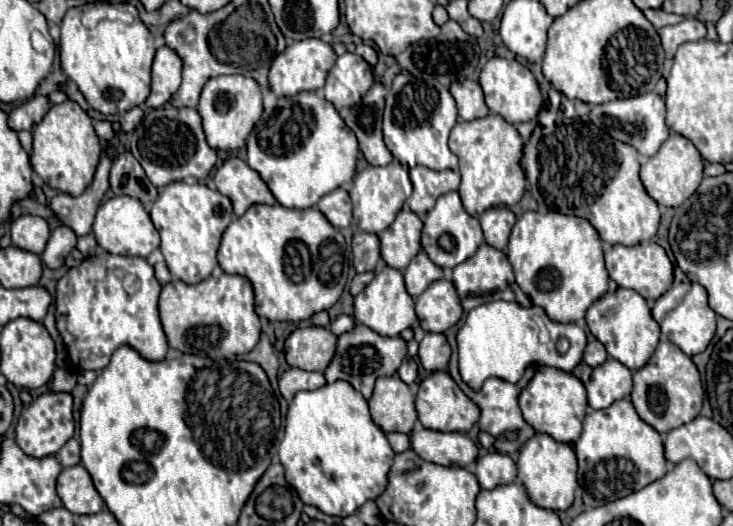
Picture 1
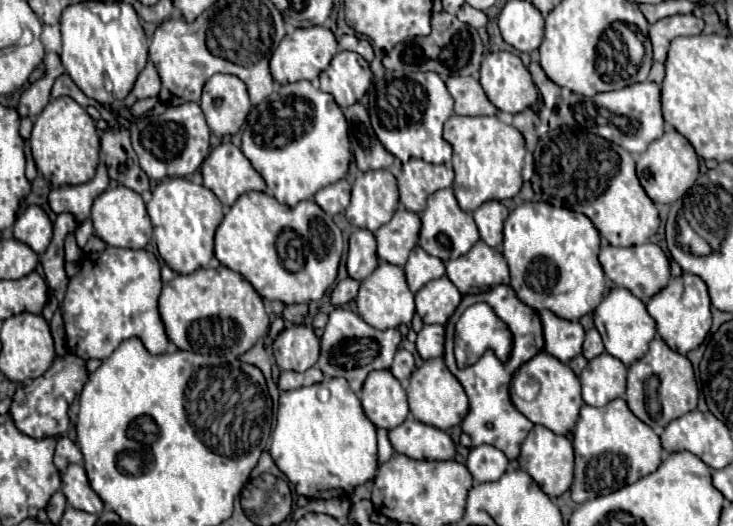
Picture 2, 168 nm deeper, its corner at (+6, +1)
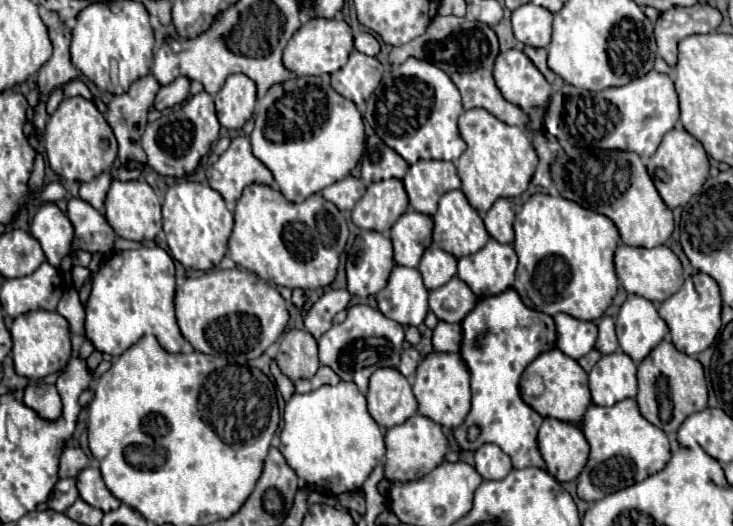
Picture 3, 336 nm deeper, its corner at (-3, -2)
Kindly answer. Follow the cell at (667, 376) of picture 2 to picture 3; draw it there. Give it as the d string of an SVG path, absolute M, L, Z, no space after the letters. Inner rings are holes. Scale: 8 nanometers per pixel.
M663 339L637 367L639 379L639 393L637 403L641 415L651 421L655 427L663 429L665 433L677 431L681 423L691 415L707 407L707 383L703 375L703 367L697 359L681 353L675 345ZM671 397L673 397L673 411L671 411Z

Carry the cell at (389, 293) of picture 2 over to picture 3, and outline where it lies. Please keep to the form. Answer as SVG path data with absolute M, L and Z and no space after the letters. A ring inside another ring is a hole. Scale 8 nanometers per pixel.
M395 265L387 287L377 293L377 303L385 317L391 317L401 325L421 325L429 311L421 273L411 267Z

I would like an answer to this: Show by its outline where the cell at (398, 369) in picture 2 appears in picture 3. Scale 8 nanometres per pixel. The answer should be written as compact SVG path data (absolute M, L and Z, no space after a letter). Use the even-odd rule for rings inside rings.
M409 347L409 349L403 351L403 355L401 355L401 363L399 363L397 369L399 369L405 377L409 377L409 375L415 373L419 361L421 361L421 355L417 353L417 349L415 349L415 347Z

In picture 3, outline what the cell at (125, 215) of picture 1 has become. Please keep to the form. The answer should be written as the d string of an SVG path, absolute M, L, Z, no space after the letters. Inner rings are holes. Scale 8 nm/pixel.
M115 179L105 201L105 217L115 233L131 241L149 241L161 231L161 201L153 187L145 181L119 181Z

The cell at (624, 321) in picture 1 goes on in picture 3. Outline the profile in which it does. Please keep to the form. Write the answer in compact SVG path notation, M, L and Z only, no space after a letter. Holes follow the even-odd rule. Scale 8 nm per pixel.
M631 295L621 305L617 327L623 329L621 337L617 337L623 353L635 363L643 361L643 357L667 335L667 323L659 317L655 305L639 295Z

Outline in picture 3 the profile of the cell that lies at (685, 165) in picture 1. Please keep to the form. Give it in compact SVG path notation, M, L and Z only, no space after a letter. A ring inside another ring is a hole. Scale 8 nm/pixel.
M673 127L663 141L659 143L653 157L647 159L647 171L661 195L661 199L667 203L667 207L679 207L685 205L707 181L709 177L709 157L703 149L703 145L689 135L683 127Z

